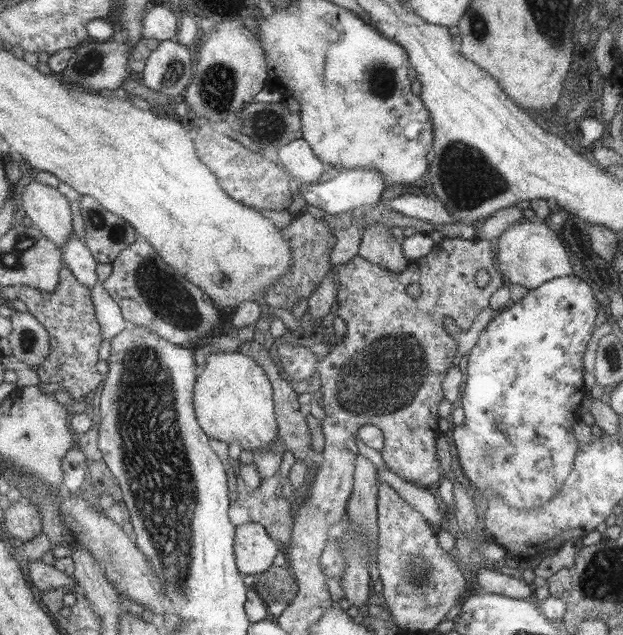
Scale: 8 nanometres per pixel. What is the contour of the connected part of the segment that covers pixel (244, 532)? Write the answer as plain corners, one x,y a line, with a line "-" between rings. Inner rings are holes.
248,521
237,526
237,534
233,538
233,553
237,557
238,570
243,575
254,575
264,572
278,548
268,538
263,524

